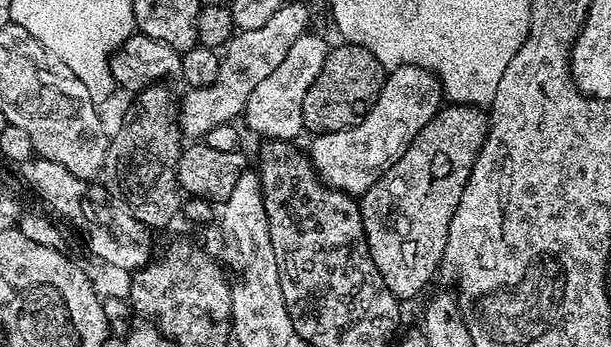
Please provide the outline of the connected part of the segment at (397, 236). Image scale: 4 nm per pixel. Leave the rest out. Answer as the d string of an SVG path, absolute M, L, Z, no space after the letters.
M454 104L442 107L431 118L419 134L411 142L405 153L393 164L377 182L365 193L359 196L359 203L362 214L363 230L366 232L367 246L370 247L371 258L374 259L375 266L385 280L388 281L389 288L394 295L402 301L409 300L412 296L417 296L421 292L421 280L429 280L442 267L445 258L445 247L447 246L447 230L451 226L451 218L455 214L455 206L459 206L459 198L463 198L463 190L467 186L467 182L471 178L471 170L475 166L475 158L479 154L479 150L483 146L483 142L489 133L489 118L488 115L480 107L471 104Z

